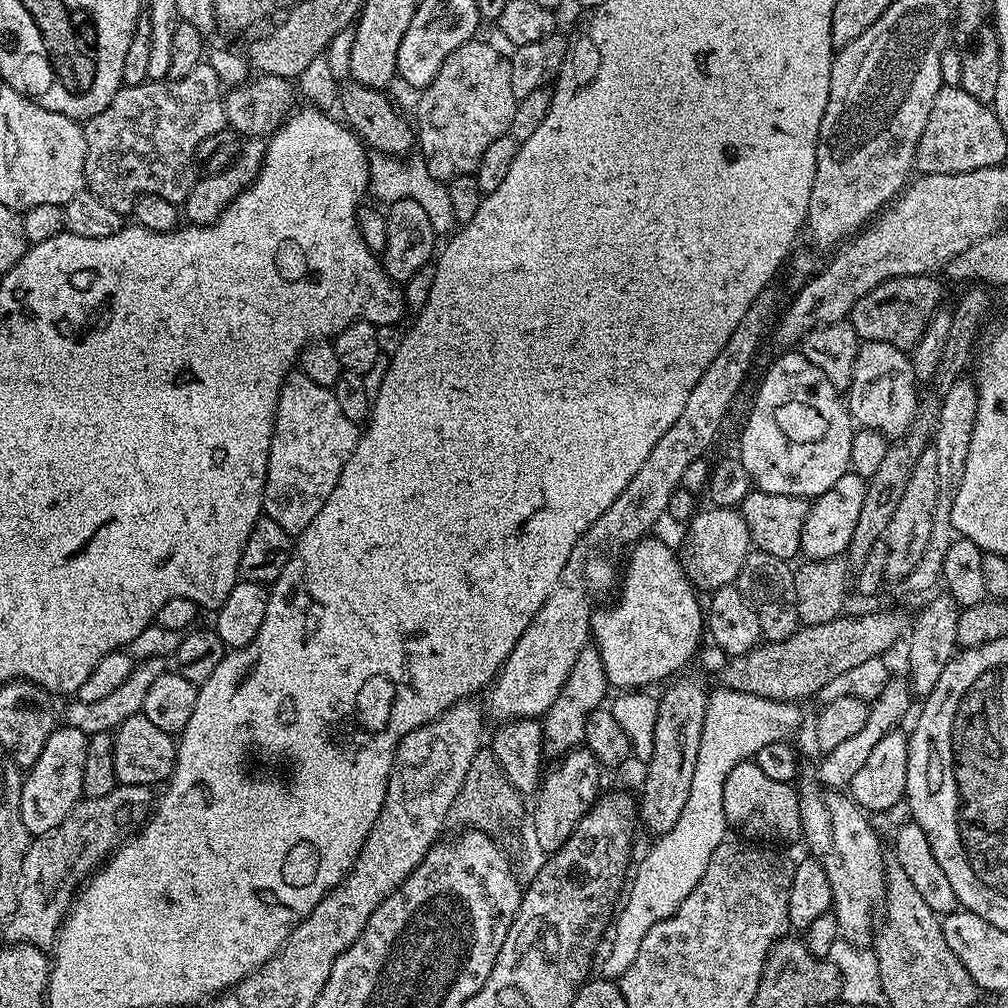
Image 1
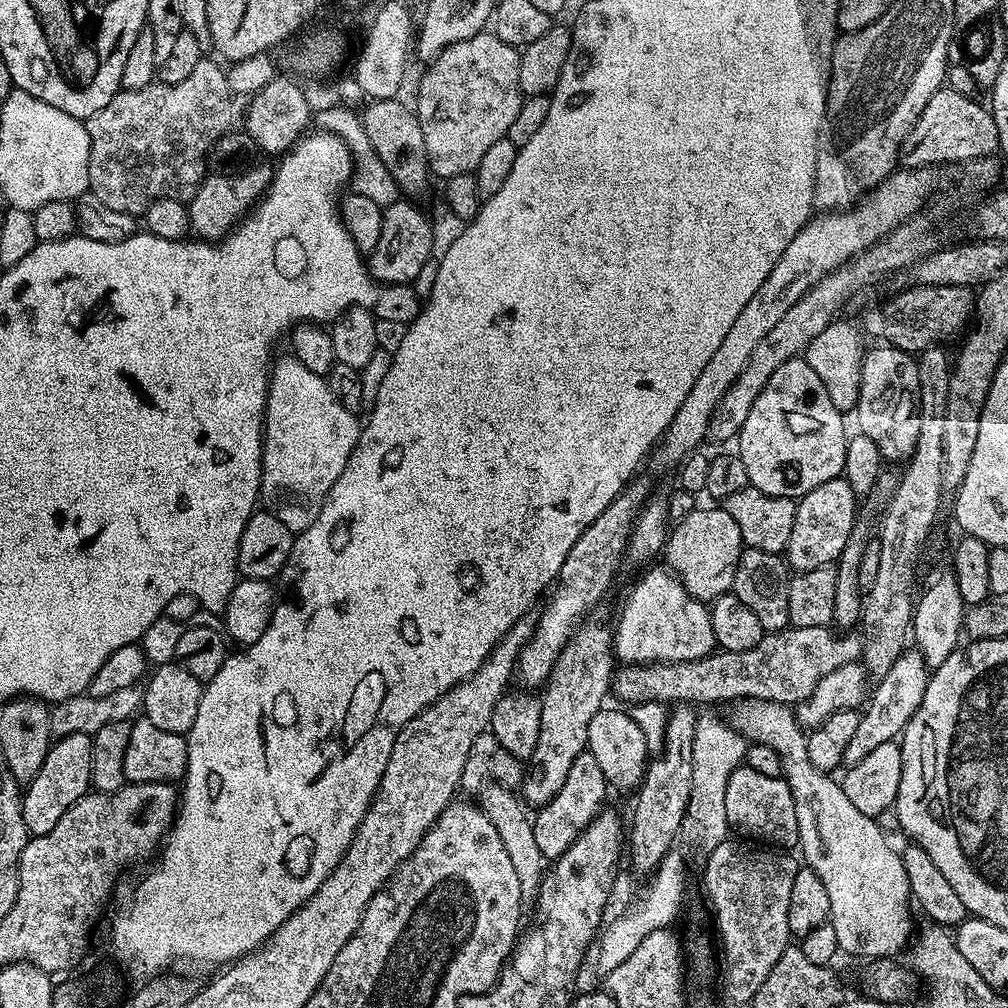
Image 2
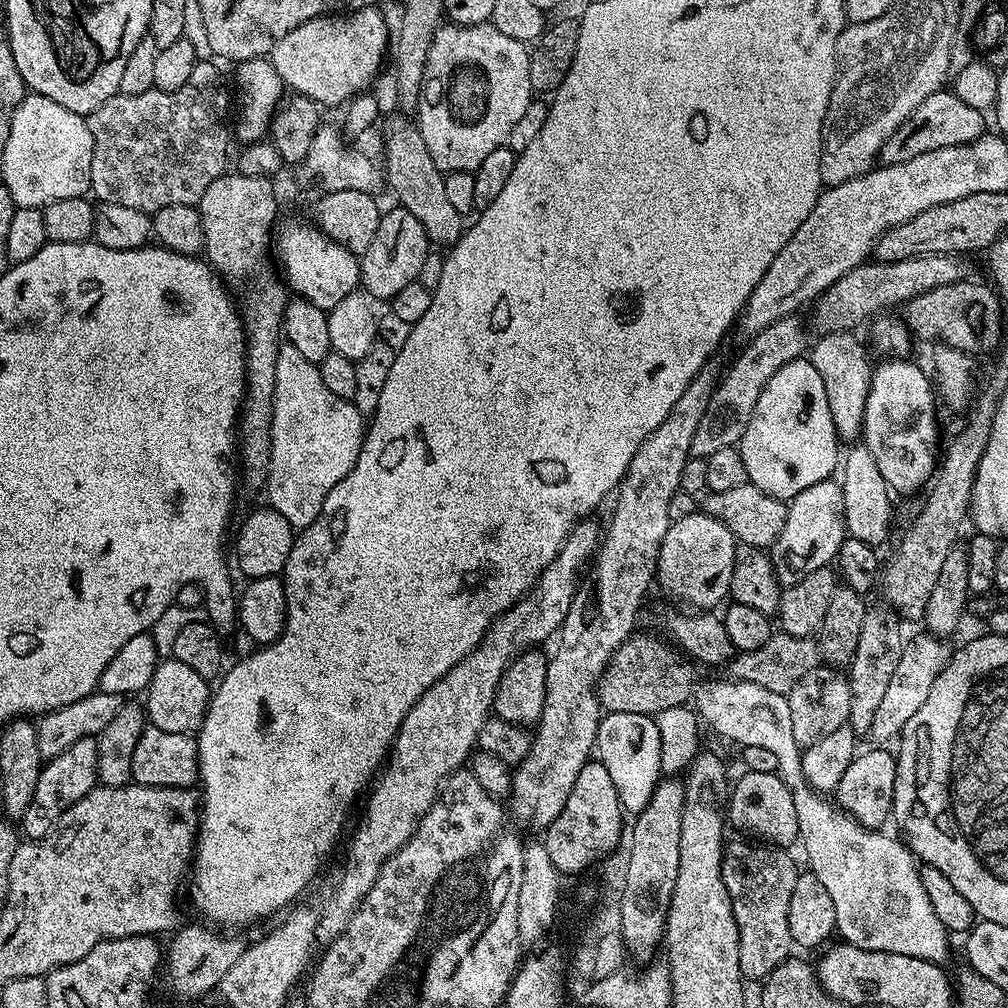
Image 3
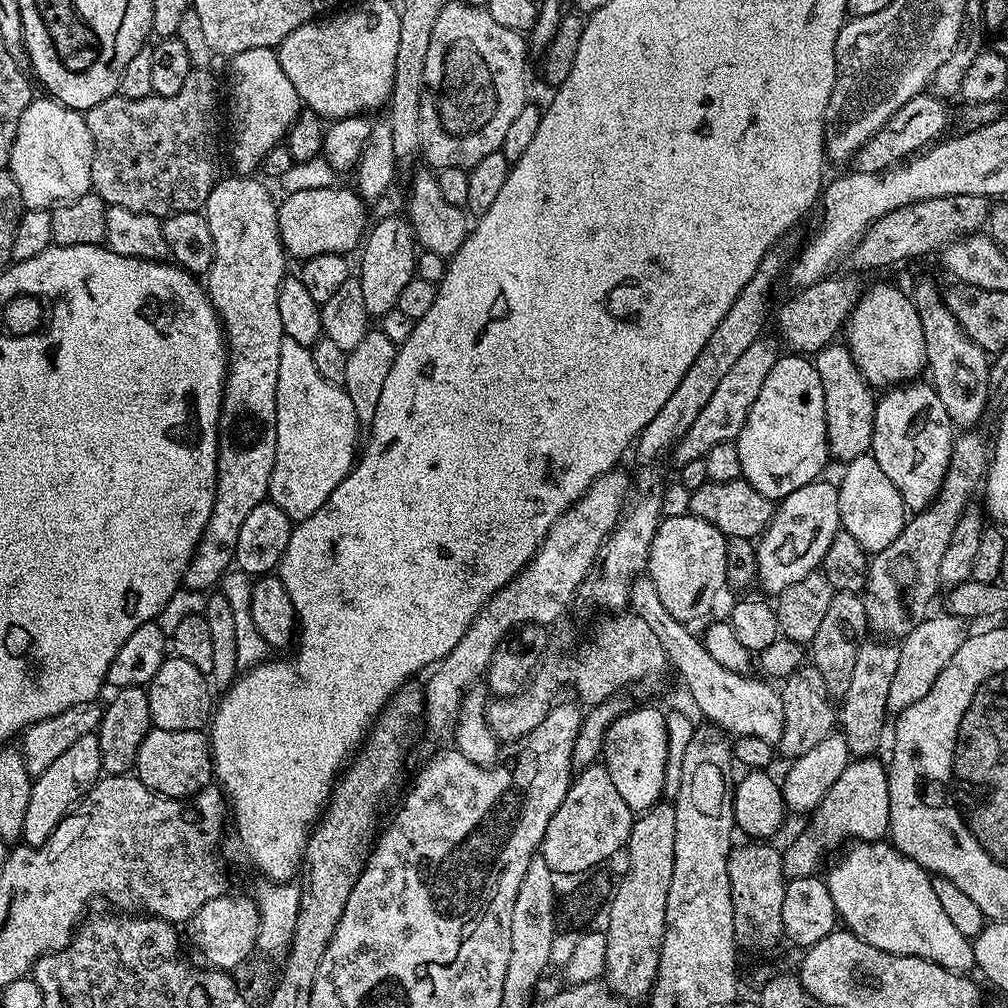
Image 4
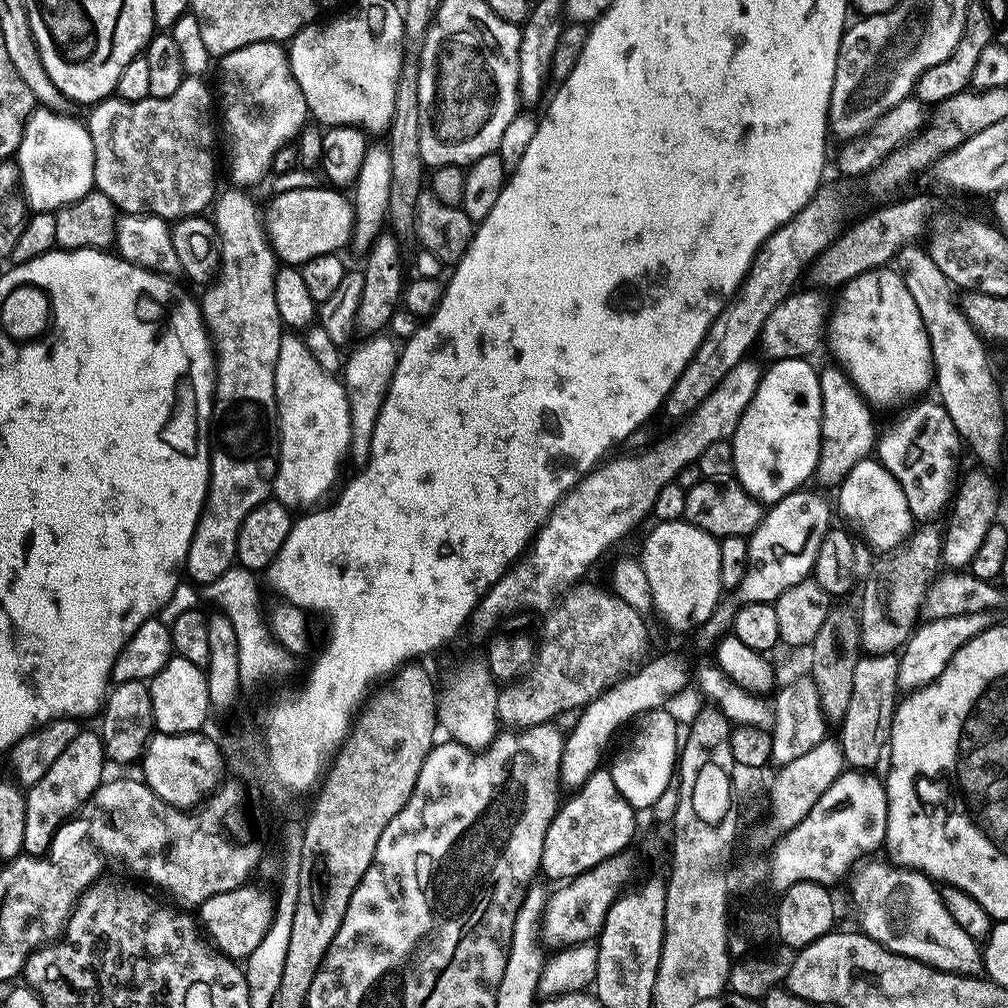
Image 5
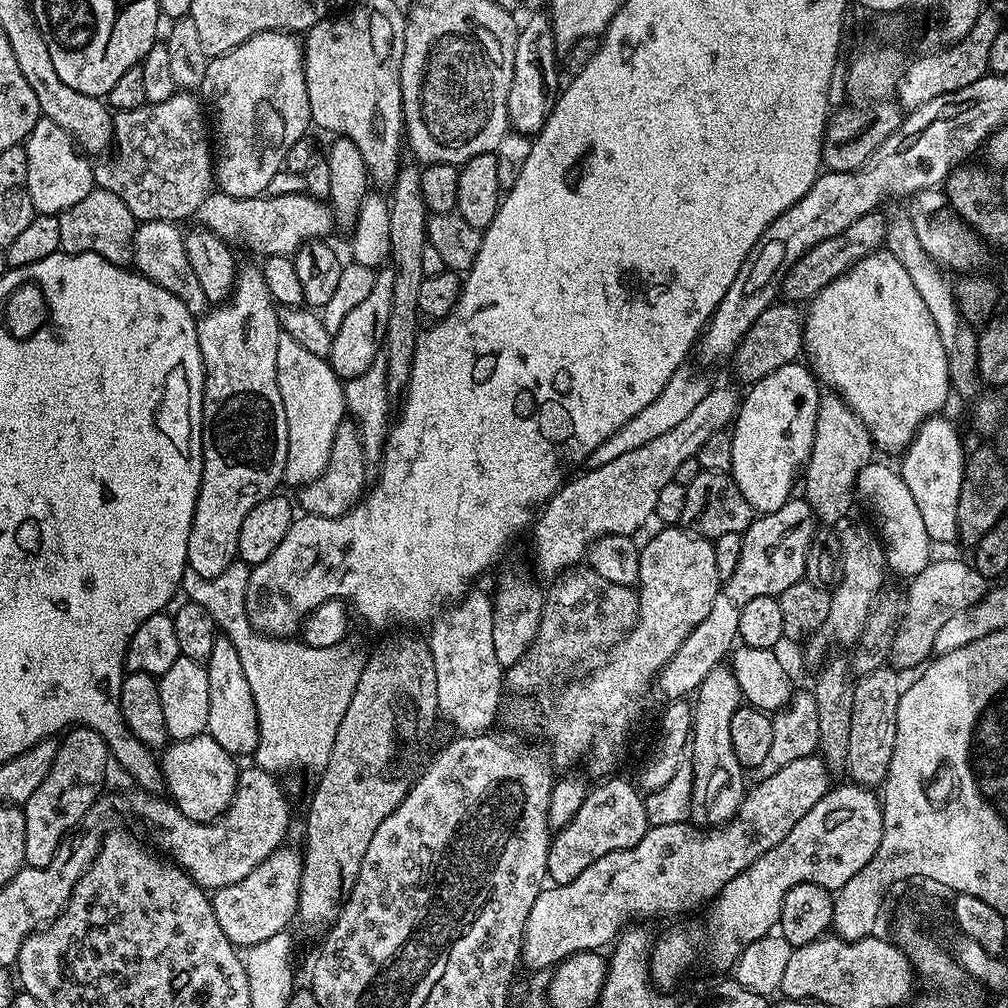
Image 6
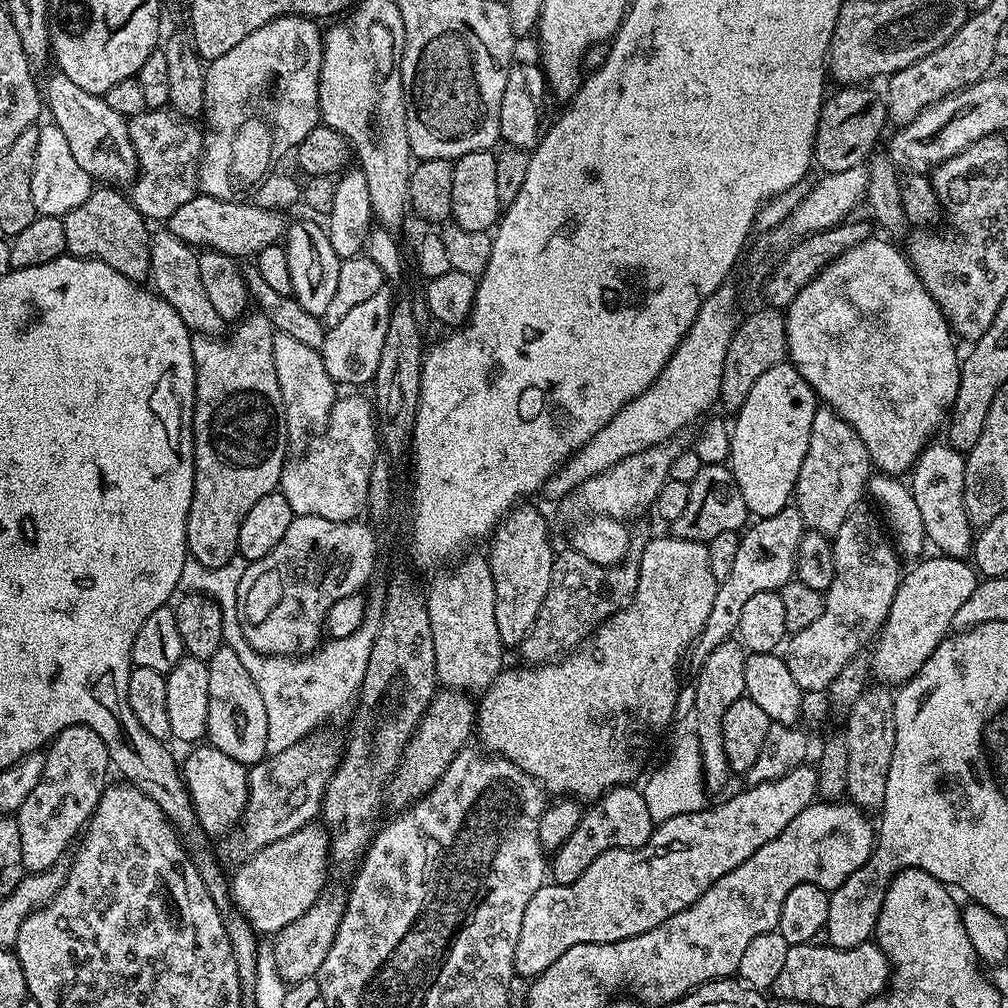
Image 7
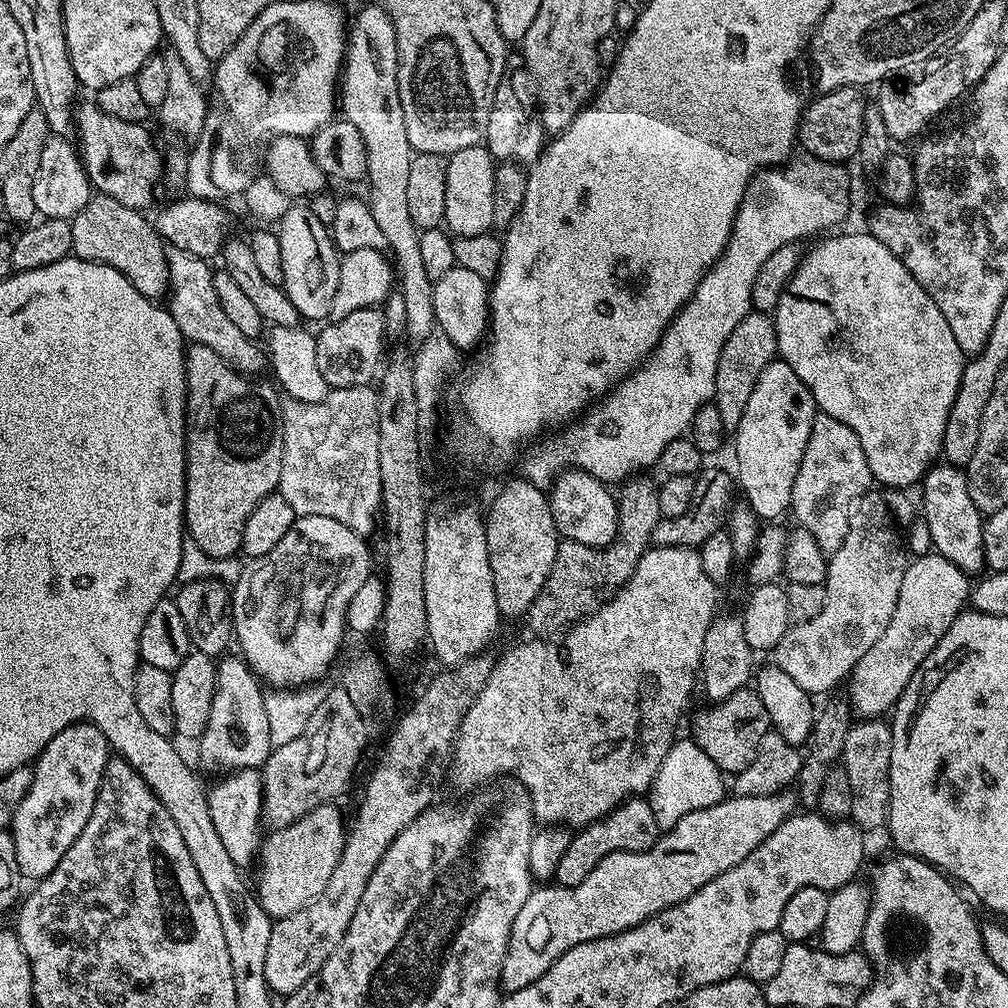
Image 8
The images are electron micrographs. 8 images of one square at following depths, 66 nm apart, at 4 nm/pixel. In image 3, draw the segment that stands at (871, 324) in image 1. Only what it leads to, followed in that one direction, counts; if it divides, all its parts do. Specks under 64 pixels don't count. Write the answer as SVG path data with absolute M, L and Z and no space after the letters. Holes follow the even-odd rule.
M969 278L950 282L950 286L938 286L938 290L930 290L926 294L918 294L903 305L902 319L917 341L934 340L958 351L976 354L979 348L988 352L1001 343L1004 309L1005 305L988 284L979 284L975 278Z

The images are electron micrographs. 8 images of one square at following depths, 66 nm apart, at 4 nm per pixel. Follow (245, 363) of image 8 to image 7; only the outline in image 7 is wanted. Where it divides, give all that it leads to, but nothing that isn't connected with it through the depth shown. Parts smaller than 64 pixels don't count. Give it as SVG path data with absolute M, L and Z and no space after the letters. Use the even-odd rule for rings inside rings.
M153 231L148 241L148 257L150 258L148 270L151 287L157 296L170 302L170 306L178 310L189 332L216 334L221 331L220 327L225 327L225 320L220 317L218 310L214 310L214 305L210 303L210 297L202 286L202 277L198 274L198 255L193 245L182 242L170 231Z

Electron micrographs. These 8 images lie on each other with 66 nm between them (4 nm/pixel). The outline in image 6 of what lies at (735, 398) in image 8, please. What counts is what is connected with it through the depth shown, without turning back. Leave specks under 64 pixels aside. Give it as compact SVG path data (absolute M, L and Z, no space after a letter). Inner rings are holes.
M777 302L772 304L762 314L758 314L758 322L746 330L742 342L736 347L731 357L730 365L736 371L738 379L744 386L751 386L761 380L766 374L774 374L787 364L797 363L804 352L804 316L795 303Z

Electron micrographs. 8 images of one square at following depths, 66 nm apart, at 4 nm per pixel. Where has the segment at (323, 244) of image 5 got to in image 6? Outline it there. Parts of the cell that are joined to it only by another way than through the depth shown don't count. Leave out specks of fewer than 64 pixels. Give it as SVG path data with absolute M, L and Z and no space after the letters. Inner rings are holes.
M213 190L198 206L195 223L209 228L223 240L245 244L260 258L266 256L292 256L301 251L305 242L316 242L334 228L332 210L323 200L315 200L304 192L269 196L261 194L254 198L234 198L230 194Z

